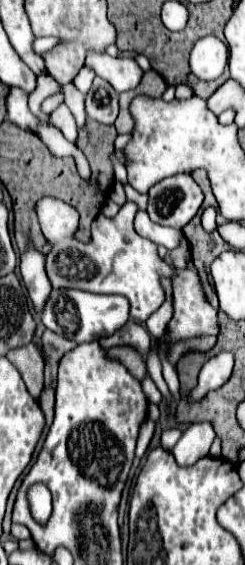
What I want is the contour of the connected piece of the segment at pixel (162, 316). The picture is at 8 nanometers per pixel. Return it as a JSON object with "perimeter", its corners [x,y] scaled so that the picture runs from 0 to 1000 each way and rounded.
{"perimeter":[[[657,490],[657,508],[673,512],[673,536],[596,568],[596,579],[616,598],[641,604],[665,595],[690,565],[706,558],[706,494]]]}

